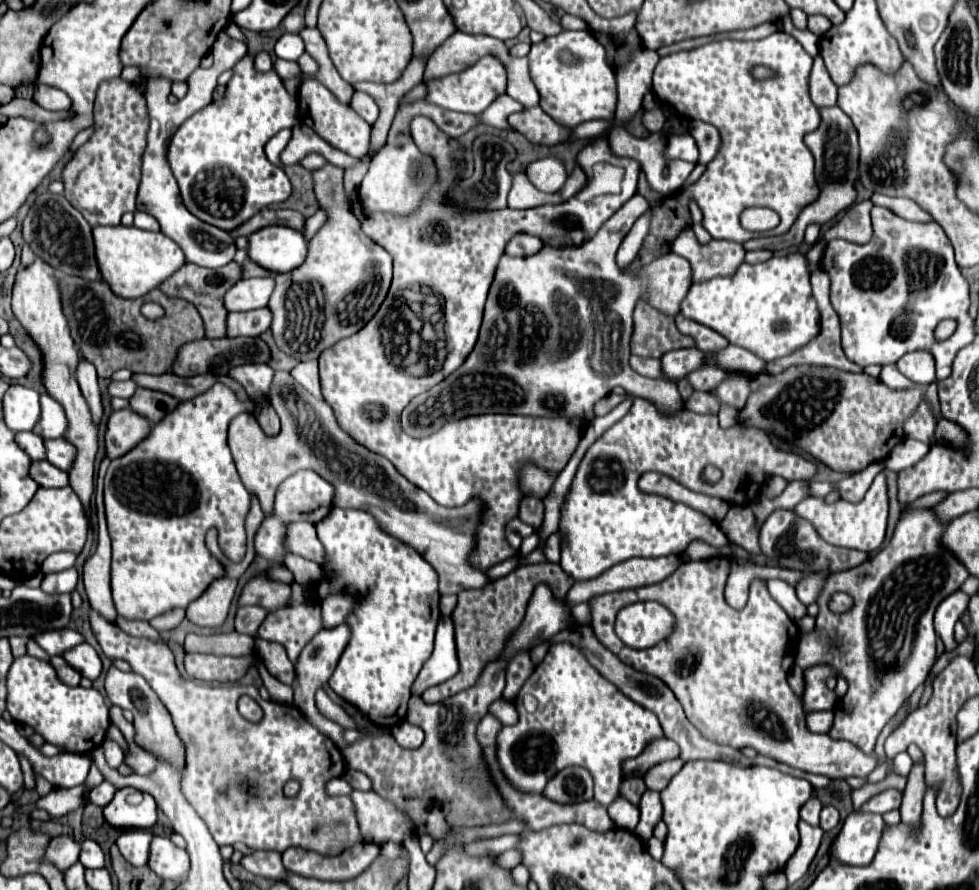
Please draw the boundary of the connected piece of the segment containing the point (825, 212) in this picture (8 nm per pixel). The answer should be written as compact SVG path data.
M832 106L832 108L820 108L820 114L822 114L822 126L816 128L814 132L806 134L804 142L806 146L810 148L814 160L816 160L816 184L820 186L820 194L818 198L808 204L798 220L794 222L794 226L790 228L788 234L784 236L774 236L774 238L756 238L756 240L748 240L744 242L744 248L746 250L760 250L760 248L766 248L766 250L772 250L772 252L778 252L778 250L784 250L788 246L794 246L794 244L800 244L804 240L804 230L808 224L826 224L830 222L840 210L846 210L850 206L850 194L856 194L856 180L858 180L858 154L860 154L860 148L858 148L858 134L856 134L856 128L852 124L852 120L838 108L838 106Z

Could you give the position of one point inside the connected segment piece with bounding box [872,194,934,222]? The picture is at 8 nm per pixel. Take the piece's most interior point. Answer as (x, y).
(904, 207)

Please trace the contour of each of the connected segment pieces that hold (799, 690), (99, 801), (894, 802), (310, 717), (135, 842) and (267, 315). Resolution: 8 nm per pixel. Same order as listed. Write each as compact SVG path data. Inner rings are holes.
M792 666L790 674L788 674L788 684L796 692L796 696L802 698L802 694L804 694L804 676L802 676L802 668L800 666Z
M104 780L100 786L96 786L96 788L90 792L90 802L104 808L106 804L110 804L110 800L112 800L114 794L116 794L116 790L118 790L118 788L116 788L112 782Z
M888 788L876 796L872 796L858 812L872 812L872 814L886 814L890 810L900 808L902 804L902 792L896 788Z
M340 624L336 628L324 628L320 630L320 634L316 634L316 638L312 638L312 642L308 642L308 646L302 650L300 654L300 662L296 662L296 684L294 684L294 706L298 706L298 710L304 714L304 718L308 722L312 722L312 726L316 726L326 738L332 738L332 742L338 748L346 748L348 742L344 740L344 728L338 722L328 720L314 704L314 690L324 686L324 682L328 682L328 678L332 676L346 644L350 640L350 626L348 624Z
M130 828L124 830L116 844L122 852L122 856L132 864L132 866L144 866L148 862L148 854L150 854L150 842L152 842L152 832L148 830L138 830L138 828Z
M268 308L250 312L230 312L228 314L228 336L260 336L272 324L272 312Z

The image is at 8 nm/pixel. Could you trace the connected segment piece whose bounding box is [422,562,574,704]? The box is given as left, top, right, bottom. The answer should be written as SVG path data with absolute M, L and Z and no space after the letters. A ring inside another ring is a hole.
M544 562L544 564L518 566L508 576L494 580L494 584L486 586L484 590L464 590L458 594L458 604L452 612L452 620L454 620L454 628L456 628L456 650L458 650L458 660L460 660L460 672L454 678L428 688L422 694L424 702L428 702L428 704L442 702L462 690L472 688L478 682L486 664L496 662L500 658L500 654L504 652L514 630L524 620L532 590L540 582L548 582L548 586L552 586L554 594L560 594L560 596L568 594L570 586L574 584L572 578L568 578L568 574L564 574L560 564Z

